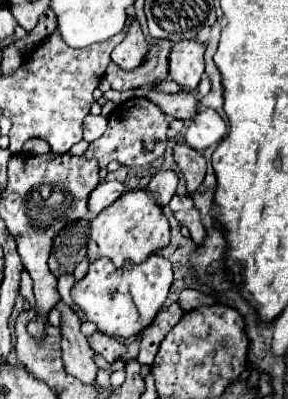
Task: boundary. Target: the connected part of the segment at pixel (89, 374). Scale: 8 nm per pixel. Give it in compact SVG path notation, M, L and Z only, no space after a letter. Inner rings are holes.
M59 303L57 309L61 311L63 317L61 349L65 371L83 383L95 383L97 365L93 363L93 349L89 347L87 337L81 335L79 331L81 319L65 303Z

